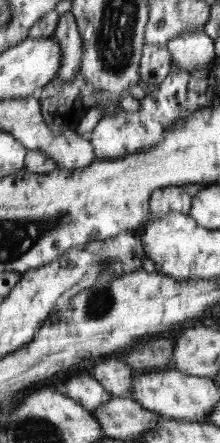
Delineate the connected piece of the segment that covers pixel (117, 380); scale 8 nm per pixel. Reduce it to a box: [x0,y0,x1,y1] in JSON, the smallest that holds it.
[91,356,135,396]

